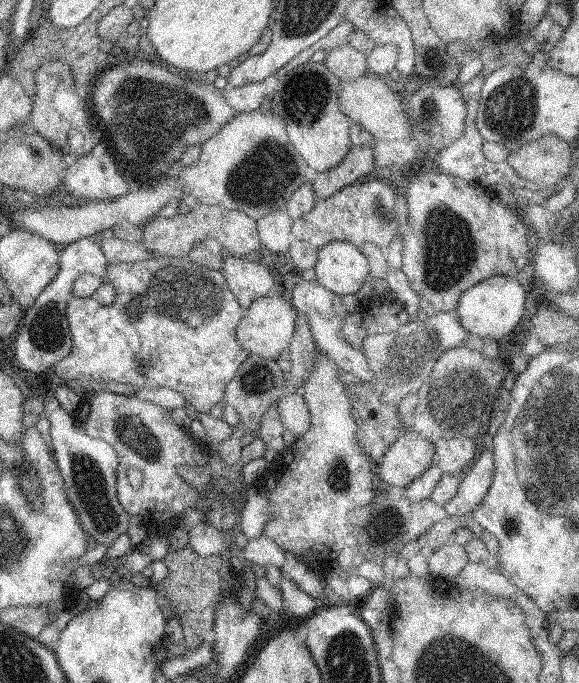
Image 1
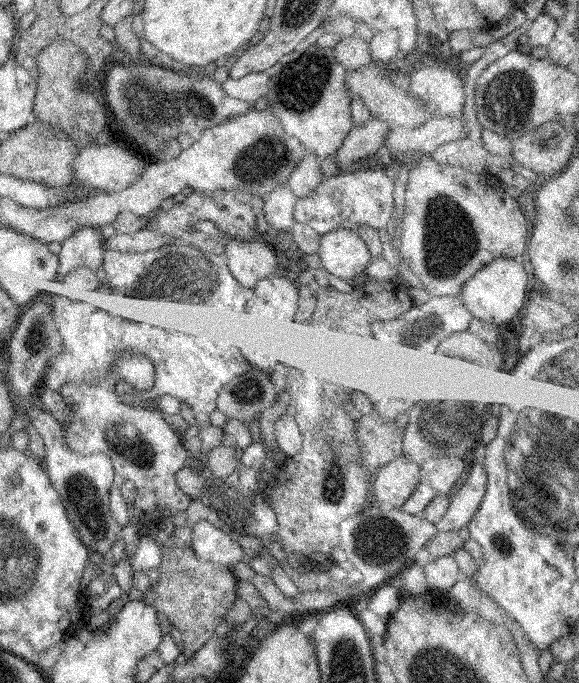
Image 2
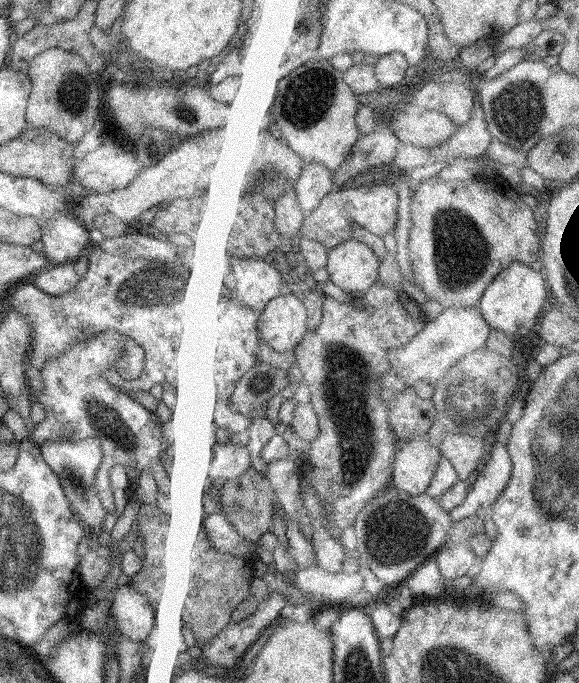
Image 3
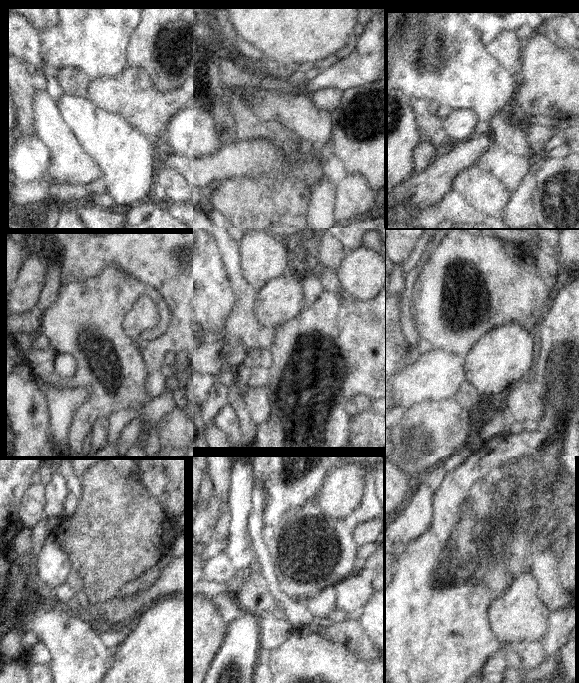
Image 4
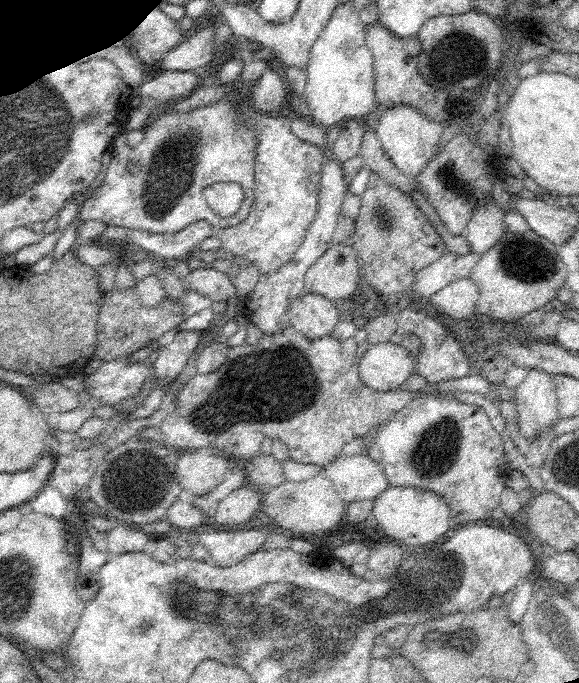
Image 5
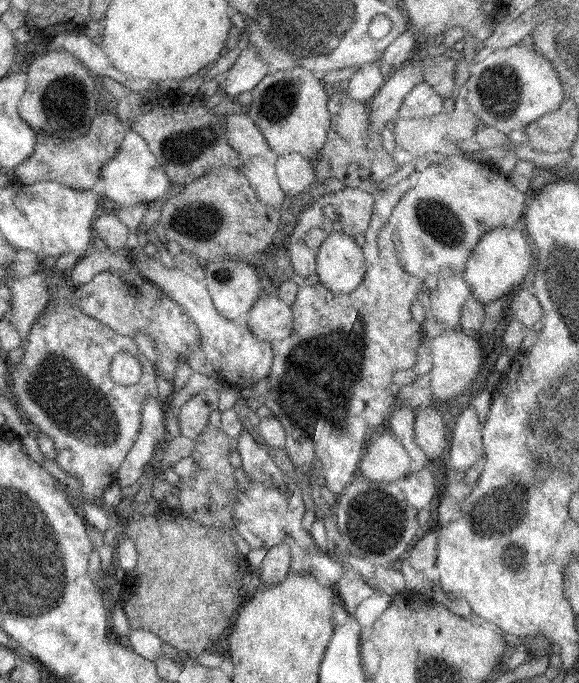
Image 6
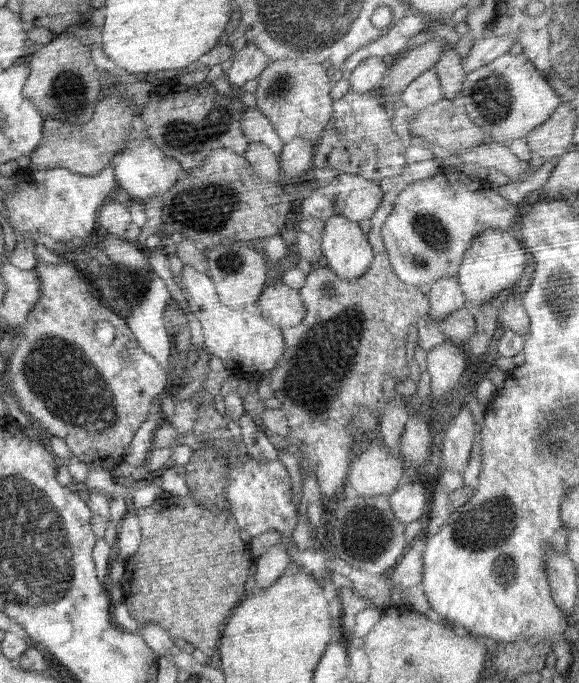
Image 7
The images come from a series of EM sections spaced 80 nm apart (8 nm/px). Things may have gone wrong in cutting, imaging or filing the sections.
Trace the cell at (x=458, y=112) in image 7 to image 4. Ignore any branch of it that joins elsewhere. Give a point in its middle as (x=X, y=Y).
(x=486, y=195)

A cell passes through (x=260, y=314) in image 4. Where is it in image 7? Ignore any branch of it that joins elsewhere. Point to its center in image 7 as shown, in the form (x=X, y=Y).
(x=280, y=305)

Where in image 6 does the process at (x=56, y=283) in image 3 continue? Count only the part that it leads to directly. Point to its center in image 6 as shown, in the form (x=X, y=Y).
(x=29, y=295)

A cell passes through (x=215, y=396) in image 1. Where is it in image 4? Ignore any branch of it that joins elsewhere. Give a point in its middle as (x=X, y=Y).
(x=161, y=251)

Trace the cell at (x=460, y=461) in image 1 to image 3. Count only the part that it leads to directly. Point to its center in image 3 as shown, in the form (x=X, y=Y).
(x=464, y=453)

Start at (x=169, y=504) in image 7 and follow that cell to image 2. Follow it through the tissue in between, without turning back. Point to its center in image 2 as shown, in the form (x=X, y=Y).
(x=196, y=596)

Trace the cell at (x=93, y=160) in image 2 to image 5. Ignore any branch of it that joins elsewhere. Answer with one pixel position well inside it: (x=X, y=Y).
(x=409, y=139)

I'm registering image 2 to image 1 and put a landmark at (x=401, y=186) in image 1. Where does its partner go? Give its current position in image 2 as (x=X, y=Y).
(x=404, y=175)

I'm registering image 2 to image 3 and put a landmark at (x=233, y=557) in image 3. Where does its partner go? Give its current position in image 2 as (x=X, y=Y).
(x=220, y=562)

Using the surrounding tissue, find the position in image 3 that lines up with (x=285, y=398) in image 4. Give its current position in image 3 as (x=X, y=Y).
(x=325, y=409)

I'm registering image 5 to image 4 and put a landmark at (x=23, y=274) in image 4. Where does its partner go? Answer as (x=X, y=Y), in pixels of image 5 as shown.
(x=184, y=79)

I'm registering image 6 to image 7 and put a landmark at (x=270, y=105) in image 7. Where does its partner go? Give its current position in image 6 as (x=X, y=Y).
(x=264, y=116)

